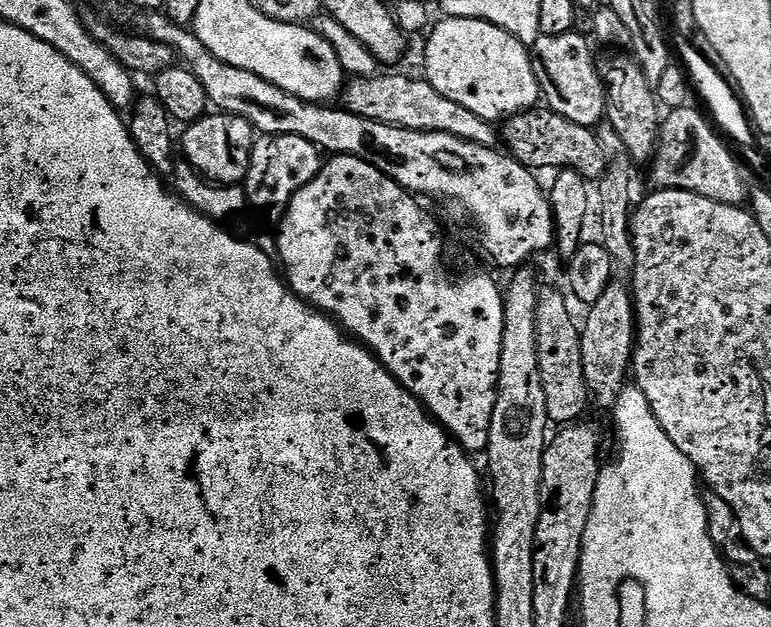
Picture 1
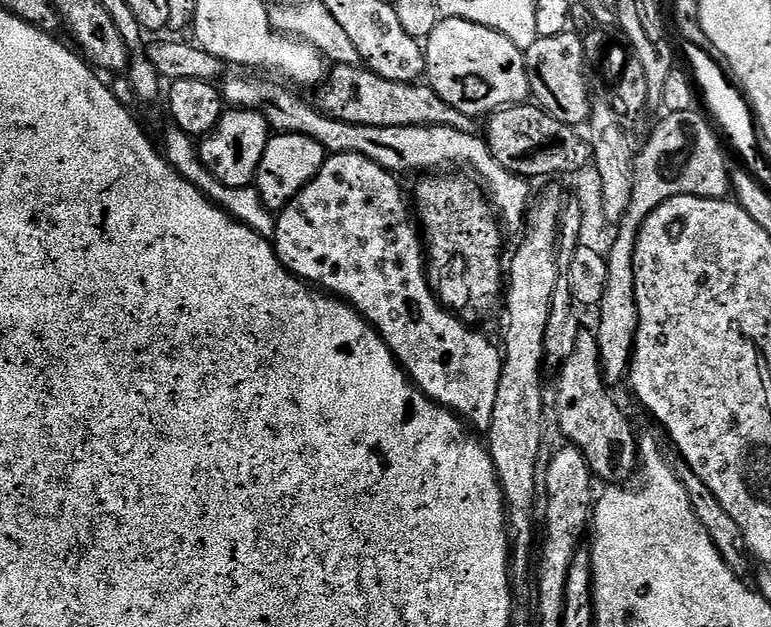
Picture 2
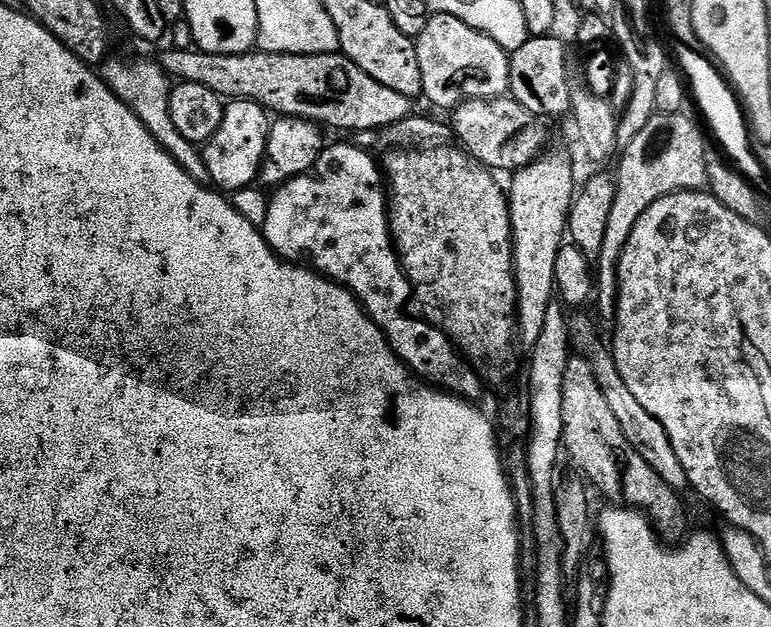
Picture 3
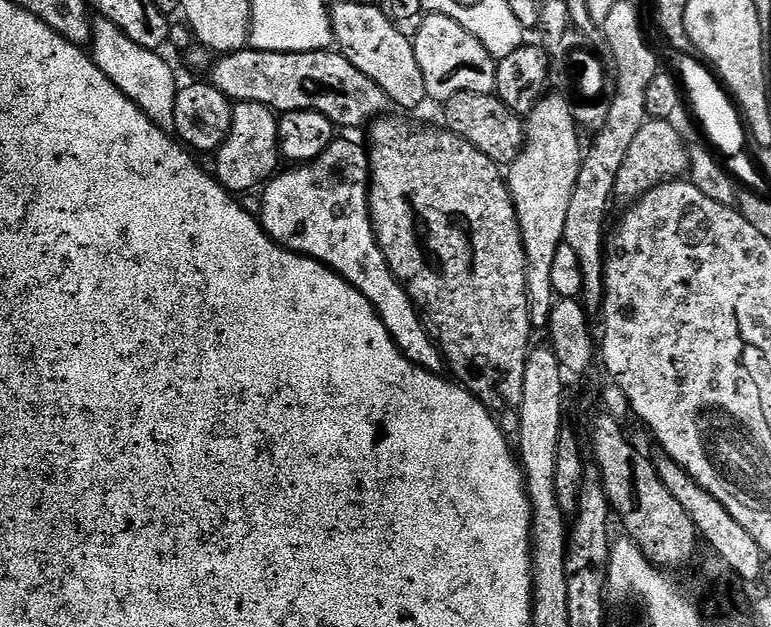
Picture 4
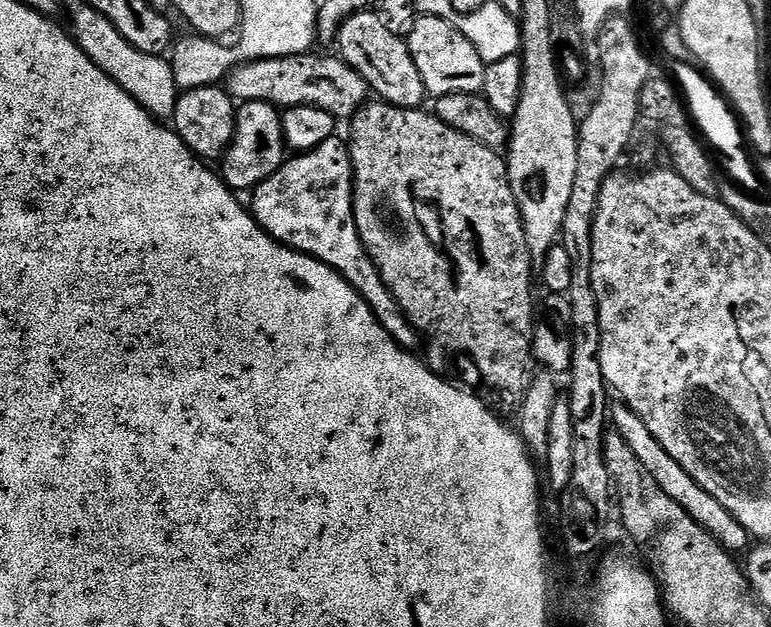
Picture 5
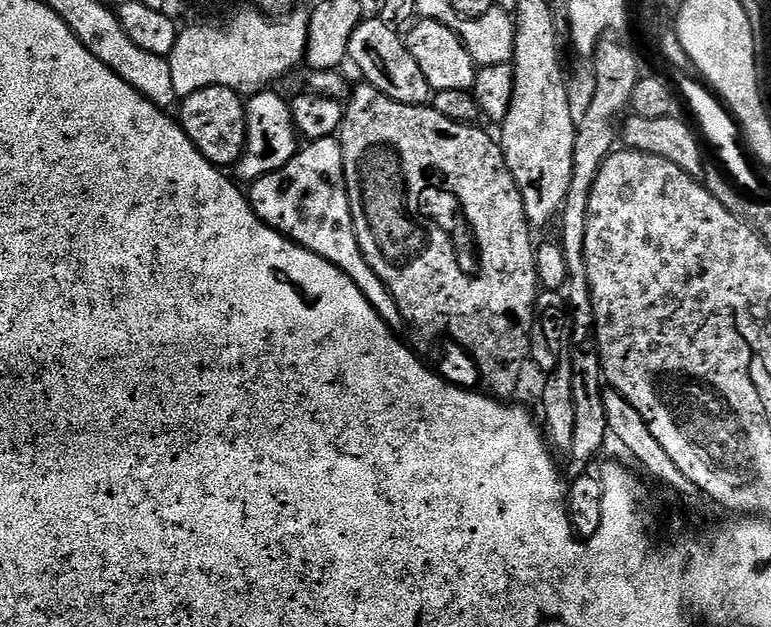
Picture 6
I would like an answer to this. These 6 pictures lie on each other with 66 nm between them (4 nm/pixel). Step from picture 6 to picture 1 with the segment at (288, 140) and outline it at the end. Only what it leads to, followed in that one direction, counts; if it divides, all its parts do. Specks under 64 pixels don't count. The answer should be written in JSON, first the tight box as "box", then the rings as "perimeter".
{"box":[180,114,258,185],"perimeter":[[[210,114],[189,125],[184,130],[182,148],[180,144],[181,153],[197,173],[211,183],[243,185],[250,170],[250,158],[252,148],[258,139],[257,133],[252,124],[246,122],[246,118],[227,114],[220,114],[217,117],[215,120]]]}

